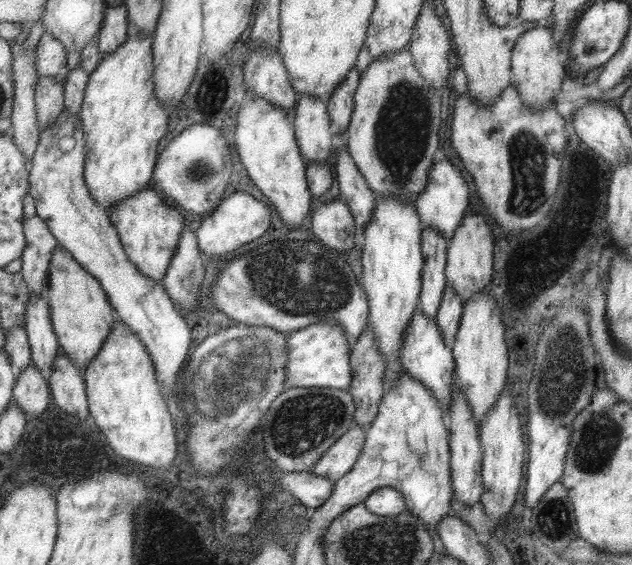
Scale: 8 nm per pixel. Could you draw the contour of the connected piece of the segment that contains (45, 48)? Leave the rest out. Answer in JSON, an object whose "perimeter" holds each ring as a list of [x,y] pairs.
{"perimeter":[[[44,31],[36,49],[38,77],[52,77],[54,81],[64,85],[70,71],[67,55],[65,45],[62,45],[54,35]]]}

